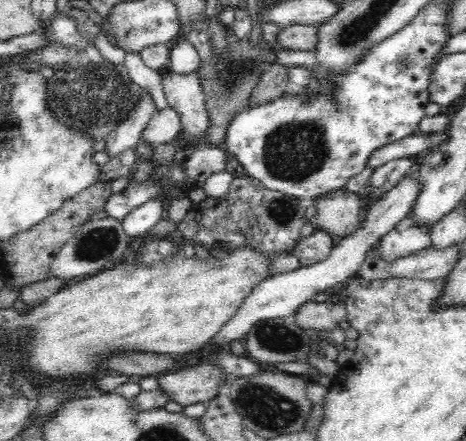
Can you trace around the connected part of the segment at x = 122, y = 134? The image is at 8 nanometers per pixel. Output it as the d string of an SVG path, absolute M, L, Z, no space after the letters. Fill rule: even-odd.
M143 89L141 104L135 108L135 112L104 138L103 152L108 157L115 158L135 149L141 131L155 112L151 97Z

